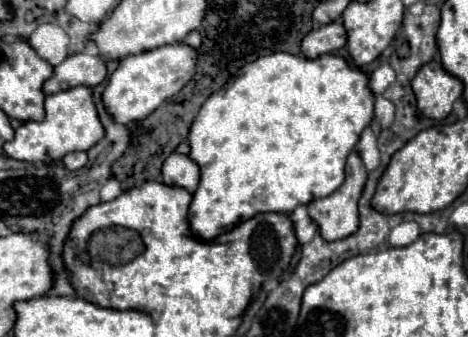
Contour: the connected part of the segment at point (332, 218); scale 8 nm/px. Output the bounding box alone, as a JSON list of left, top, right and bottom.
[308,151,366,241]

